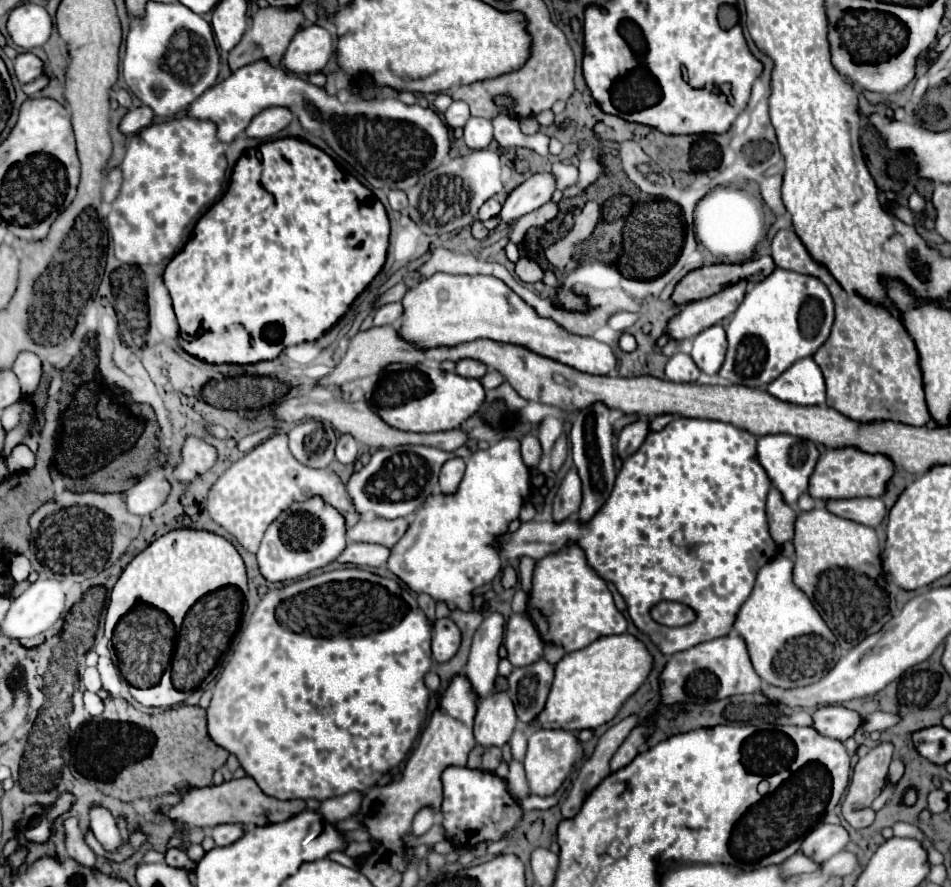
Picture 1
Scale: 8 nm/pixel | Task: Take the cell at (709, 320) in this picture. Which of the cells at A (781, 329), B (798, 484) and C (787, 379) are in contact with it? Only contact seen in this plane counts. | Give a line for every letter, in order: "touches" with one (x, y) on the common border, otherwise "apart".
A: touches (739, 302)
B: apart
C: apart

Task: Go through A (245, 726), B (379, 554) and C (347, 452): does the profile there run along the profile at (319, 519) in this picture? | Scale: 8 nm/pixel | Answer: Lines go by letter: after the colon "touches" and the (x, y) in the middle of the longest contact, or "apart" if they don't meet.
A: touches (313, 573)
B: touches (340, 553)
C: apart

